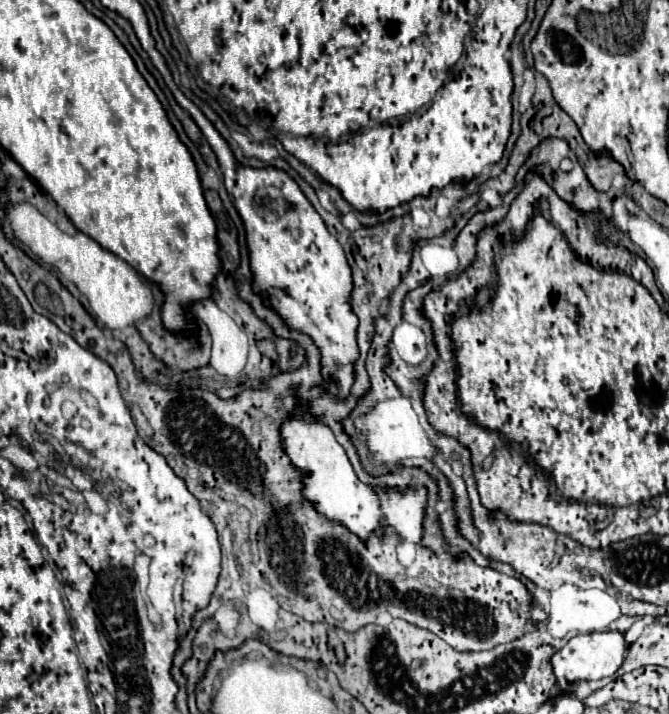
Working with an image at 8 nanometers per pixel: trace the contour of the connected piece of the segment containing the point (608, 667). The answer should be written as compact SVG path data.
M602 631L602 633L588 633L588 635L576 635L572 637L554 657L552 657L552 665L554 665L554 673L558 679L566 679L566 681L592 681L592 679L602 679L602 677L610 677L614 675L626 655L626 641L624 641L624 633L620 631Z

